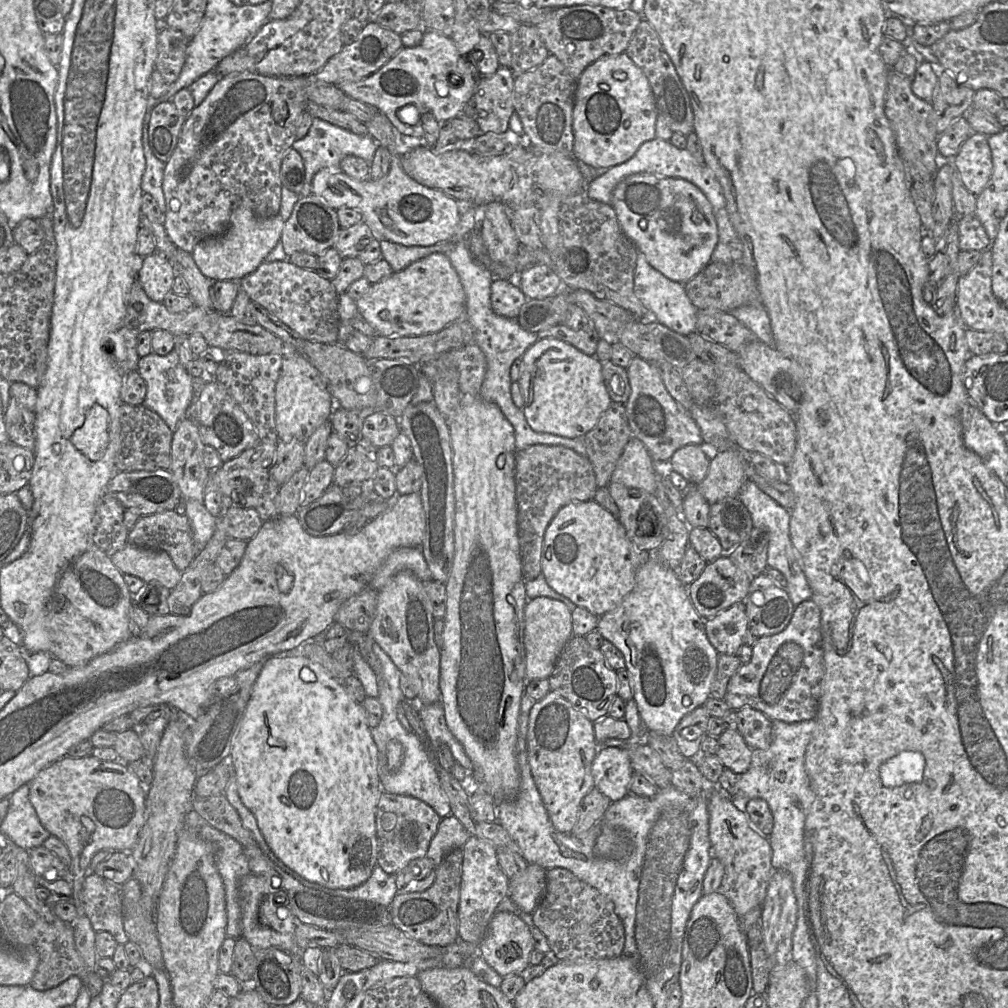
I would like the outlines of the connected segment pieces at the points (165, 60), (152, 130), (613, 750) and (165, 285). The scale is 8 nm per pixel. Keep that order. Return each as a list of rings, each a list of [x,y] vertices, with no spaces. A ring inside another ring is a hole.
[[[171,27],[158,33],[155,69],[168,85],[177,80],[182,70],[190,40],[181,31]]]
[[[171,101],[156,105],[148,123],[149,146],[156,158],[166,163],[172,156],[186,117]]]
[[[600,746],[591,765],[594,787],[611,802],[630,793],[629,785],[634,772],[626,747]]]
[[[154,252],[142,257],[137,280],[146,295],[155,302],[162,302],[172,292],[175,271],[171,263],[162,254]]]

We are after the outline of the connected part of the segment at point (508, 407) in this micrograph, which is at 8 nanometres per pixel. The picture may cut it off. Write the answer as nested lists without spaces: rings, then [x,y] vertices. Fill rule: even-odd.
[[[466,239],[459,242],[442,241],[431,246],[404,246],[388,240],[381,240],[380,247],[382,258],[385,259],[394,272],[401,271],[412,263],[433,253],[446,255],[455,268],[466,295],[466,316],[474,328],[474,344],[483,351],[487,369],[480,390],[480,397],[488,402],[499,406],[507,420],[514,428],[515,446],[517,451],[528,448],[535,444],[561,445],[574,450],[581,456],[587,457],[583,437],[566,438],[551,433],[540,433],[534,431],[527,423],[523,410],[518,408],[511,397],[510,370],[512,363],[522,357],[525,351],[538,340],[535,332],[523,329],[517,319],[510,319],[497,315],[491,305],[491,284],[494,280],[491,272],[479,265],[471,256],[467,247]]]

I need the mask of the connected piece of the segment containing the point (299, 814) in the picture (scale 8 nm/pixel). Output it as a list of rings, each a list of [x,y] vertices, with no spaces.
[[[303,655],[267,658],[252,686],[245,711],[233,738],[228,761],[233,769],[241,802],[255,816],[259,830],[271,851],[287,867],[308,881],[327,889],[357,887],[371,876],[377,864],[376,809],[383,792],[379,779],[379,753],[362,704],[357,703],[323,666]]]

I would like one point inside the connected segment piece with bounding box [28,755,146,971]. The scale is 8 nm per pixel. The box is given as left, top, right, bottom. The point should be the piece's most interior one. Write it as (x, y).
(89, 804)

